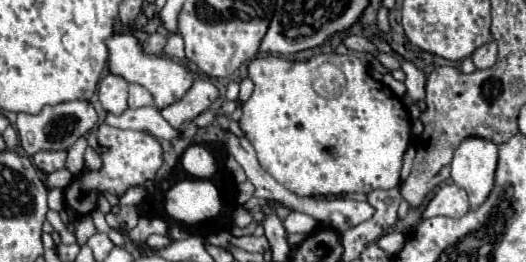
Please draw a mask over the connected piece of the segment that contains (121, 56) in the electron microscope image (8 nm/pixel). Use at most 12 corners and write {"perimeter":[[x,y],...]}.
{"perimeter":[[132,34],[106,40],[110,72],[142,84],[158,110],[194,78],[178,60],[144,54]]}

